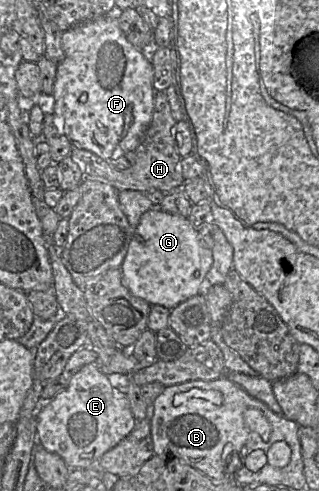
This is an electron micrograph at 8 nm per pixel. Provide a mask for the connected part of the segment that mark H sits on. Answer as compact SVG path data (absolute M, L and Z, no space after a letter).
M156 92L152 120L145 135L136 148L135 163L126 170L117 170L108 160L101 159L95 154L72 146L70 156L81 165L83 179L89 178L109 184L117 190L136 190L140 192L162 191L169 193L182 189L186 182L182 176L181 159L176 146L176 124L165 92Z

